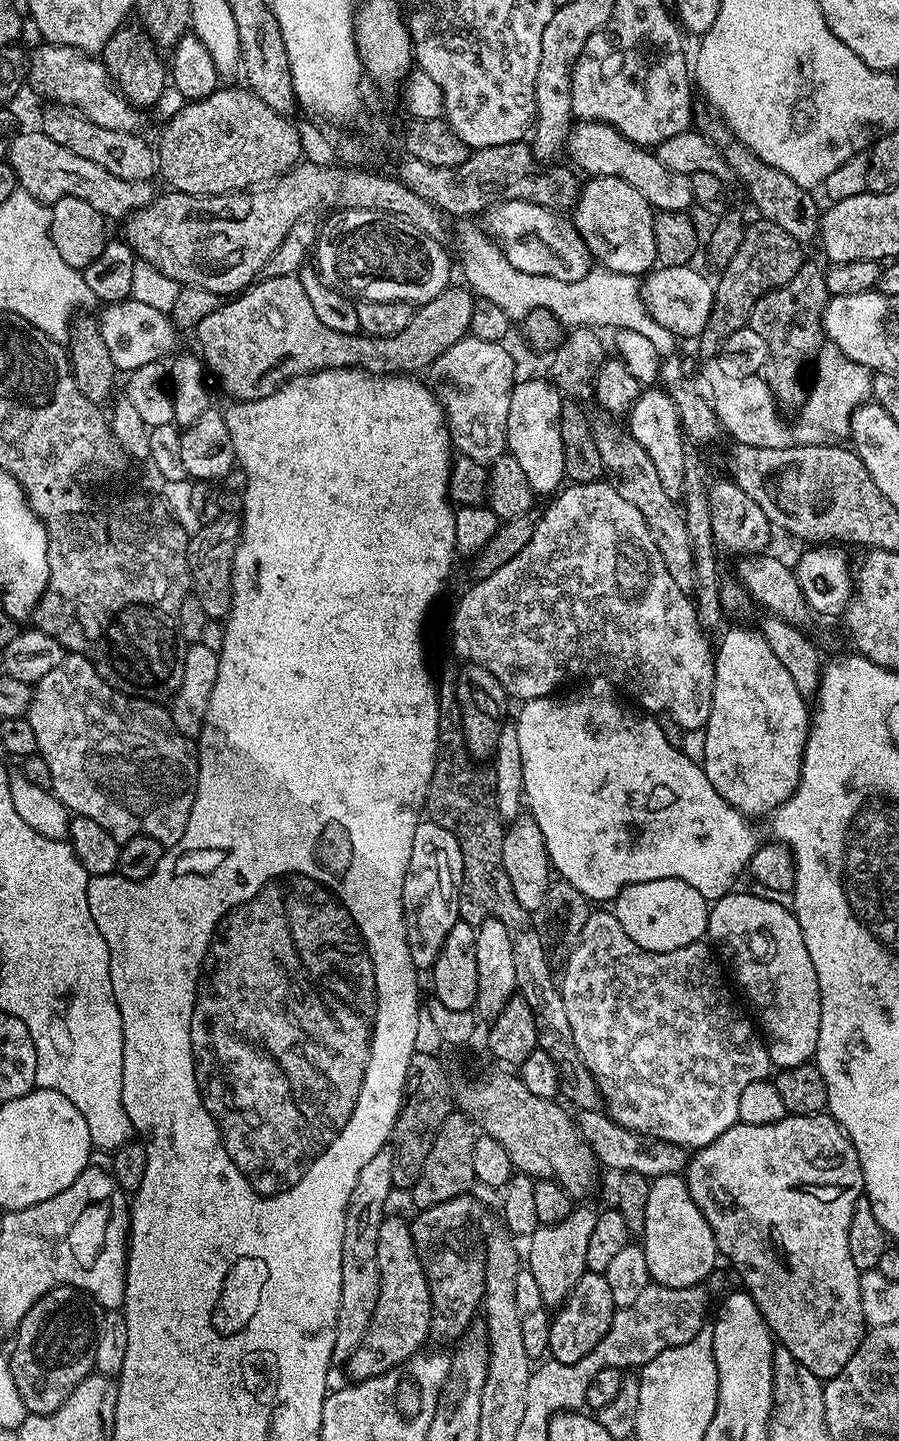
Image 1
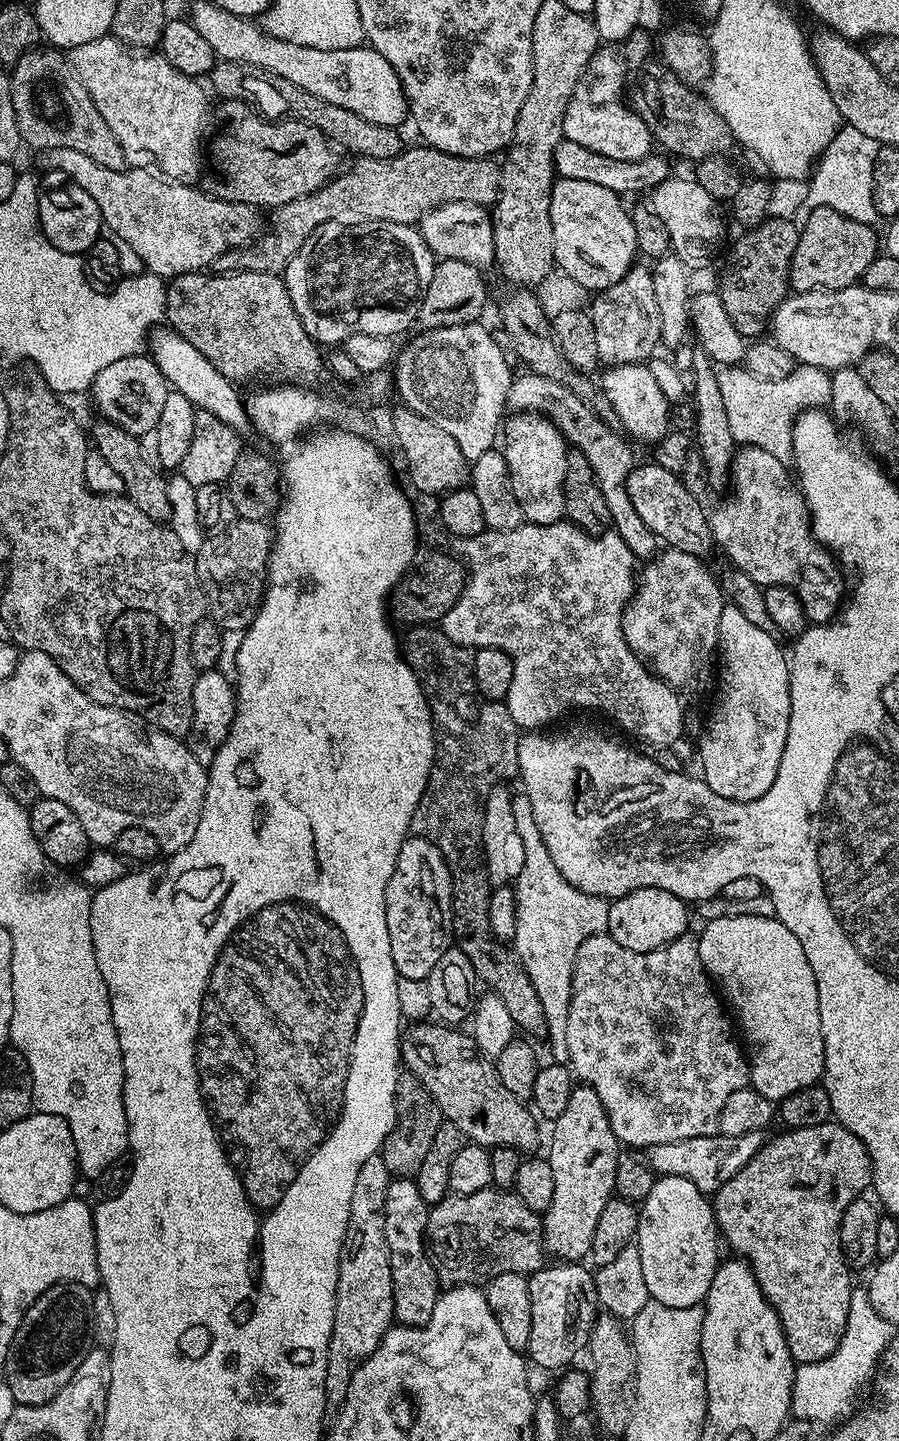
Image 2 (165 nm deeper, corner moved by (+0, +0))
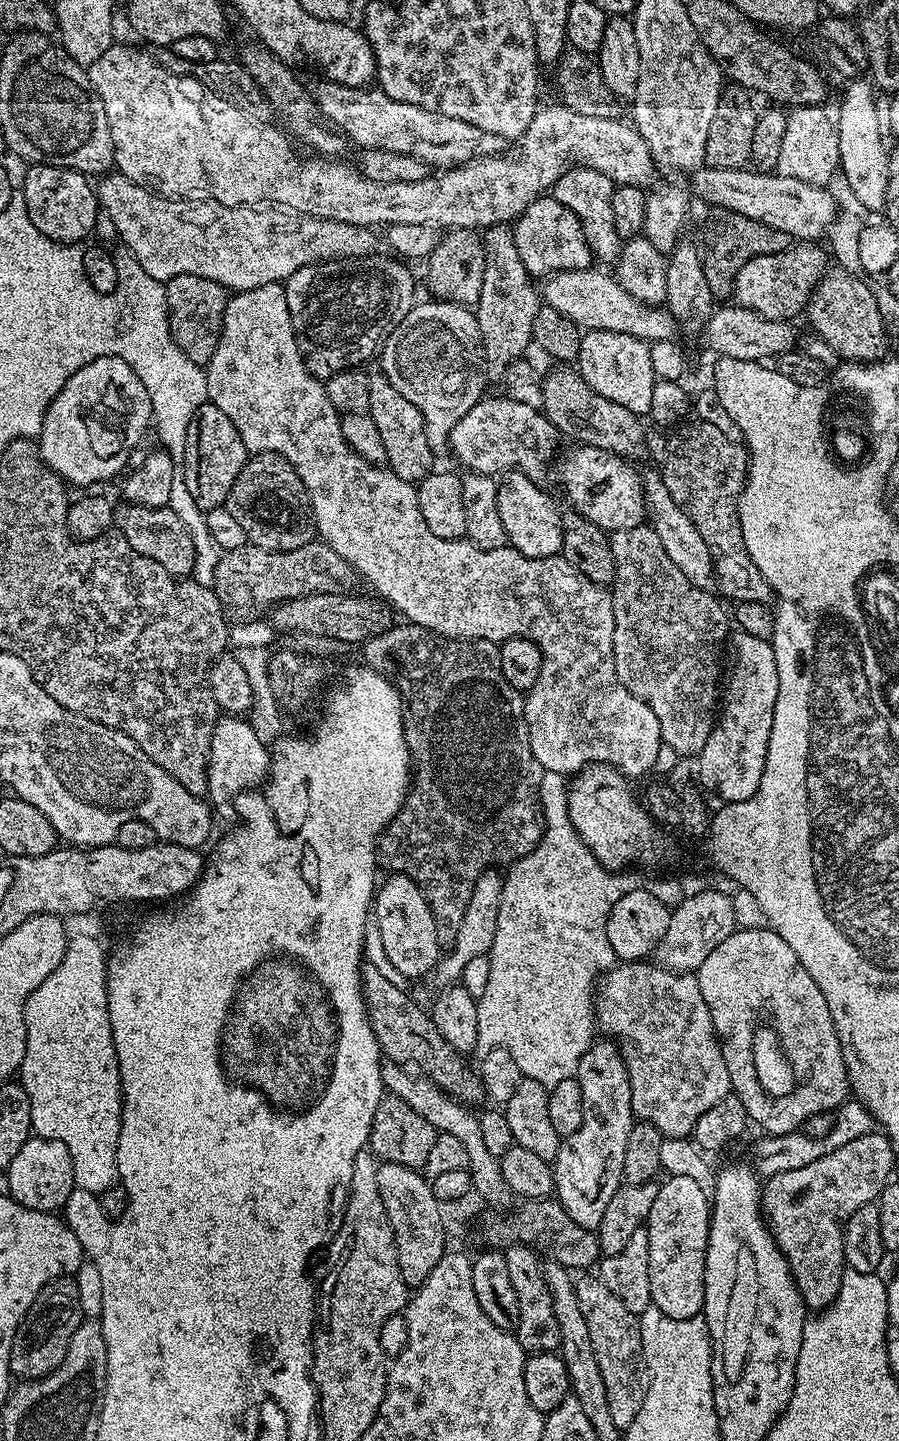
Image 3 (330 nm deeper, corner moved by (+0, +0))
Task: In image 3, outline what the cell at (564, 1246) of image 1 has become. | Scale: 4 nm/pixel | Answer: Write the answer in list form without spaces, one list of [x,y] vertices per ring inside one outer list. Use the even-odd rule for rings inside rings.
[[[608,1038],[591,1044],[578,1062],[574,1079],[582,1086],[582,1126],[574,1134],[563,1137],[552,1164],[552,1177],[556,1183],[555,1199],[583,1228],[595,1230],[602,1222],[602,1214],[610,1198],[624,1179],[622,1158],[626,1158],[626,1138],[634,1123],[630,1074],[620,1053],[620,1045]]]

